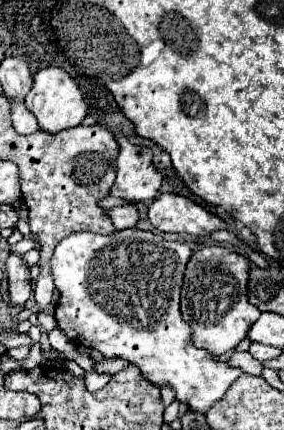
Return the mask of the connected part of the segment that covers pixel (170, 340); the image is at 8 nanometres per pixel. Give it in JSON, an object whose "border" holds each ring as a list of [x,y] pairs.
{"border":[[[140,229],[114,231],[112,235],[70,233],[56,245],[50,261],[50,273],[60,291],[54,317],[58,327],[76,345],[98,349],[106,357],[122,357],[138,365],[150,383],[172,385],[178,401],[188,403],[192,411],[206,413],[244,371],[230,367],[228,361],[216,361],[210,351],[196,349],[192,343],[192,329],[180,315],[180,285],[190,255],[192,249],[186,243],[166,241],[156,233]]]}

